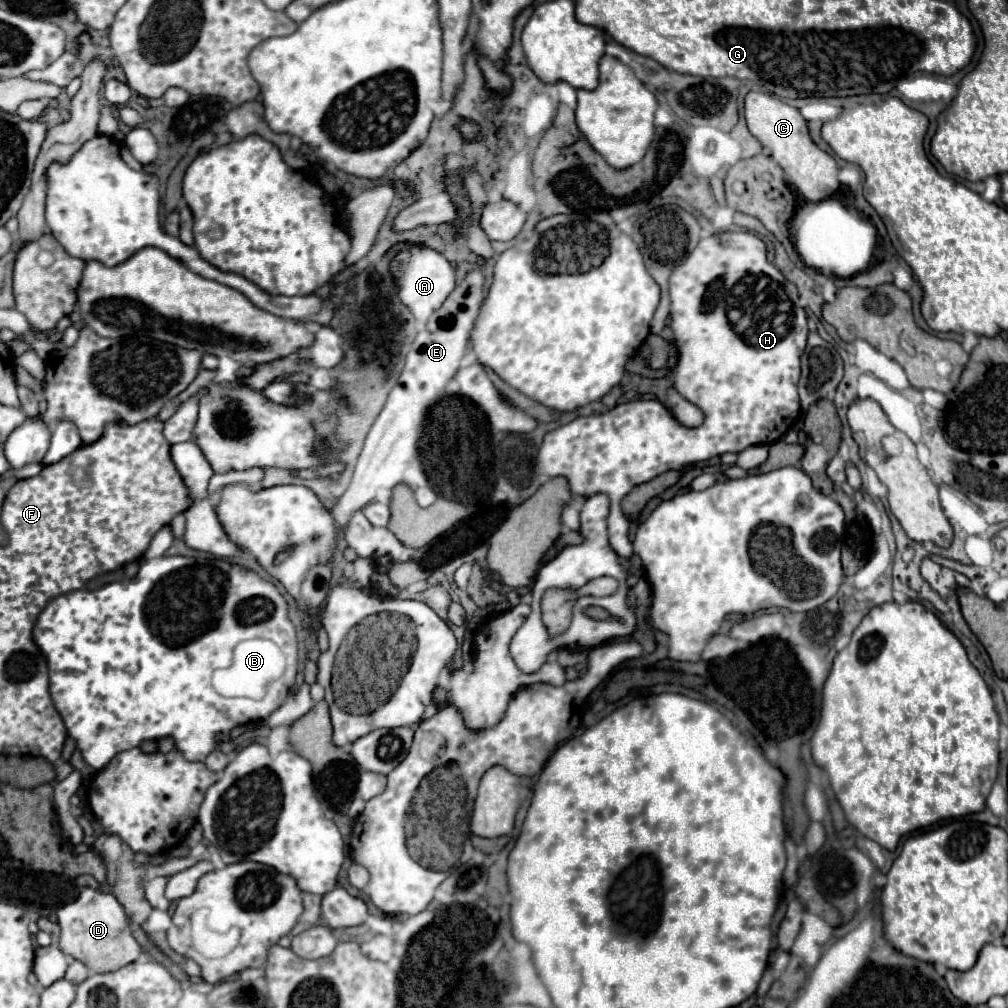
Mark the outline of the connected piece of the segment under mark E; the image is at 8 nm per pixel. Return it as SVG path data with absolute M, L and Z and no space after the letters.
M477 266L465 274L465 278L455 286L451 296L441 304L441 308L429 318L425 328L413 340L397 386L391 390L387 404L381 410L375 424L367 430L363 448L353 468L351 486L339 498L337 506L331 510L337 528L345 526L347 520L353 516L353 512L365 508L381 492L389 492L397 484L401 484L405 470L413 464L417 456L417 442L421 436L423 412L429 406L429 402L437 396L437 388L445 388L447 382L455 376L461 364L461 358L467 352L469 338L475 326L475 320L479 316L483 298L485 298L485 274Z

